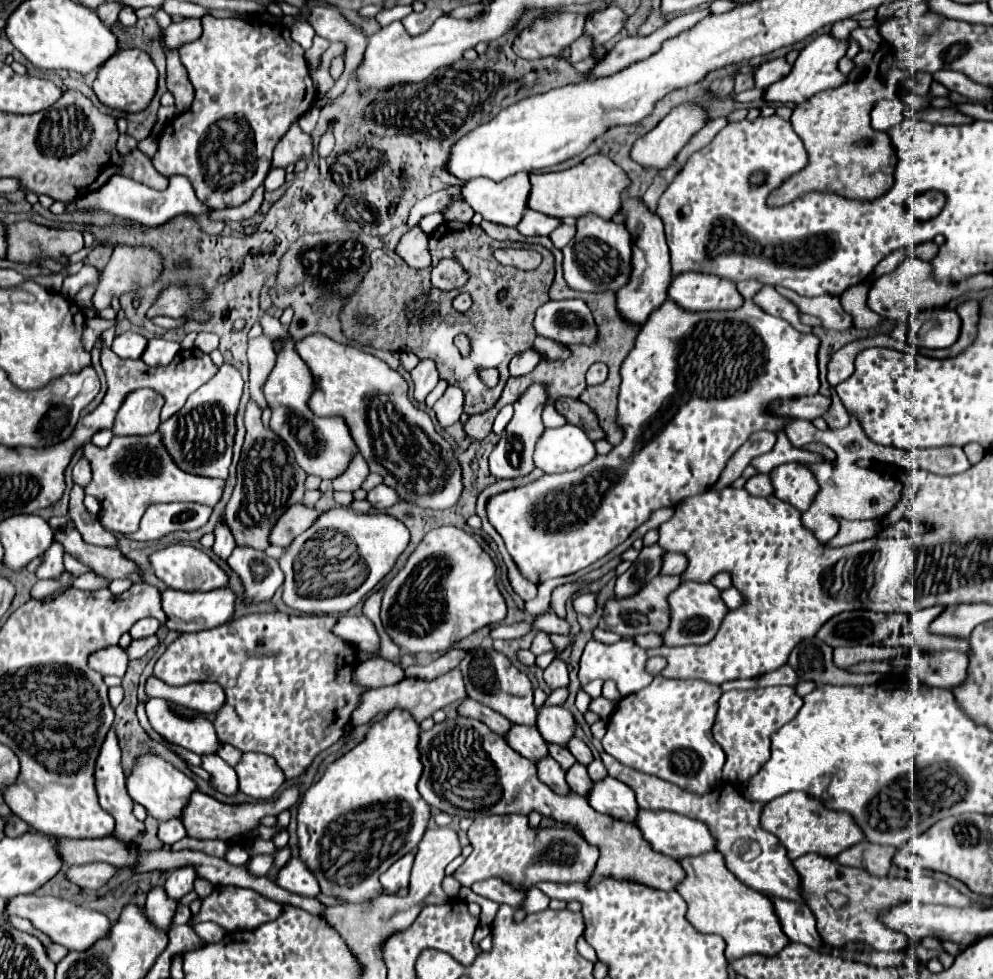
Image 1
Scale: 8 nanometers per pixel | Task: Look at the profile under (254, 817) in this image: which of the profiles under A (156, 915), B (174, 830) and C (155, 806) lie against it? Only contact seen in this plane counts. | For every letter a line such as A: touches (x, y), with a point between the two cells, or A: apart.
A: apart
B: touches (184, 827)
C: touches (187, 805)

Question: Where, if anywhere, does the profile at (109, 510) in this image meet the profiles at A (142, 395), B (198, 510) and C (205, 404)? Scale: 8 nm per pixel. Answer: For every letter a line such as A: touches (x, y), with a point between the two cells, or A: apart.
A: touches (136, 434)
B: touches (168, 502)
C: touches (179, 465)

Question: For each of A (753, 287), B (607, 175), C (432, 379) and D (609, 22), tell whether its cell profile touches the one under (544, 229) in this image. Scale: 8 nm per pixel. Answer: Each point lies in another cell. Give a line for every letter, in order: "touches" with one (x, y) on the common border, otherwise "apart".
A: apart
B: touches (545, 214)
C: apart
D: apart

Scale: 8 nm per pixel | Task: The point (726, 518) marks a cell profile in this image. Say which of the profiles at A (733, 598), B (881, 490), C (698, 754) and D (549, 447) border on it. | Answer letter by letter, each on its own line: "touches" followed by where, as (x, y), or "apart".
A: touches (742, 597)
B: touches (810, 505)
C: touches (690, 678)
D: apart

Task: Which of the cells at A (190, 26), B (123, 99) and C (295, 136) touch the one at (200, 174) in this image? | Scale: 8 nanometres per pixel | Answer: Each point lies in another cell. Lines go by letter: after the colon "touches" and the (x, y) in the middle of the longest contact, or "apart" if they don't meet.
A: touches (197, 38)
B: apart
C: touches (279, 141)

